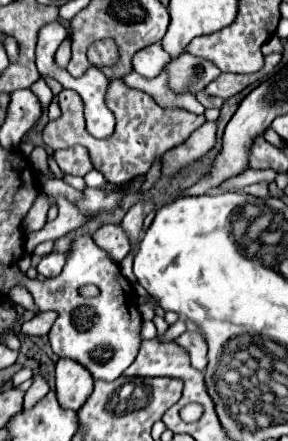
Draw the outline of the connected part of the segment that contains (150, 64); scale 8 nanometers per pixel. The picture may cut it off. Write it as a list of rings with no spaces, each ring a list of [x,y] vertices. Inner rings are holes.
[[[160,42],[146,46],[144,50],[136,52],[136,56],[132,58],[134,70],[146,78],[158,76],[160,70],[164,68],[164,64],[168,64],[168,62],[170,62],[170,54],[162,48]]]

